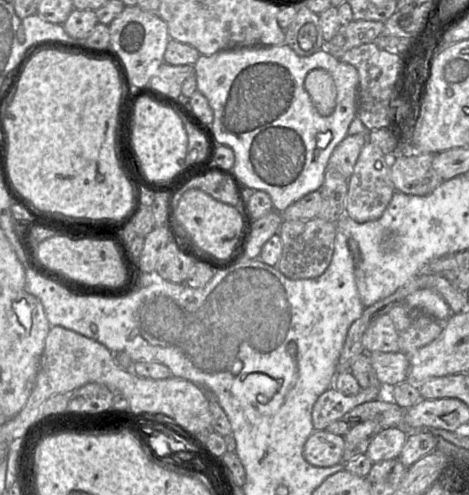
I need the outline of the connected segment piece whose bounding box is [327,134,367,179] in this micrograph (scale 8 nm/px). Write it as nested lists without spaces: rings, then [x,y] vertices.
[[[367,134],[347,135],[333,151],[327,169],[336,169],[349,179],[366,143]]]

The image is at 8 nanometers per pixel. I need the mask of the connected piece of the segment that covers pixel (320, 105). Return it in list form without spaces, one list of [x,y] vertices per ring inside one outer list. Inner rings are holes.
[[[314,69],[306,76],[304,86],[321,116],[329,116],[336,106],[337,88],[333,77],[323,69]]]

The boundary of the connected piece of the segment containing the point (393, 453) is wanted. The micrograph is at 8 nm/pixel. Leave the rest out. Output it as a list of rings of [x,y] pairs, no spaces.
[[[398,428],[382,429],[369,444],[365,455],[377,463],[398,458],[407,435]]]

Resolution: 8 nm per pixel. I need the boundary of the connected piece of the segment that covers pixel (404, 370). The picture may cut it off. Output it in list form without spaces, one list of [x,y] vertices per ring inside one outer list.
[[[403,352],[368,353],[380,383],[397,385],[408,380],[409,356]]]

